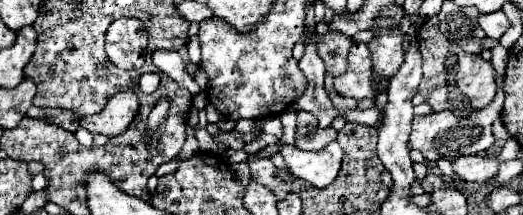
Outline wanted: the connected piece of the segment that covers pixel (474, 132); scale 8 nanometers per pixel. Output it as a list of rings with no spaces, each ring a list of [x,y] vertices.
[[[498,89],[494,101],[486,107],[476,111],[470,117],[456,117],[452,111],[440,111],[440,113],[430,113],[422,117],[412,119],[412,135],[410,135],[410,147],[418,149],[426,161],[438,161],[438,159],[448,159],[454,161],[456,157],[462,155],[478,155],[480,151],[486,151],[494,143],[492,135],[492,123],[500,117],[504,105],[504,91]]]

